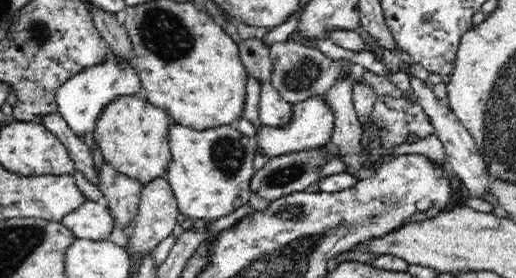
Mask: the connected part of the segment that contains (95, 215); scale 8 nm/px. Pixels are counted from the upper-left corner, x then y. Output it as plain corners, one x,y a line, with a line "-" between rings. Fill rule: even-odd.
90,199
68,213
61,222
76,238
91,241
107,240
114,227
114,217
106,203

